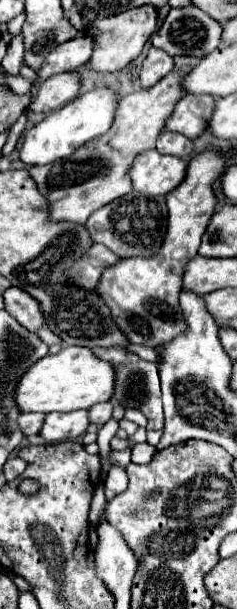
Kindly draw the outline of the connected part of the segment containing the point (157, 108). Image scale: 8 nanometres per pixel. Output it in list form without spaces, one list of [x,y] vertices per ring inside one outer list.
[[[177,56],[175,68],[169,72],[169,76],[159,80],[153,88],[133,92],[119,102],[117,118],[105,136],[89,140],[85,148],[79,148],[77,152],[73,152],[73,156],[67,156],[65,160],[55,160],[53,164],[27,168],[33,180],[37,182],[41,194],[47,196],[51,202],[51,220],[69,220],[75,224],[85,224],[95,210],[133,190],[129,168],[135,156],[141,150],[155,148],[157,134],[165,128],[165,122],[173,112],[173,106],[187,94],[181,88],[181,80],[197,64],[197,58]]]

